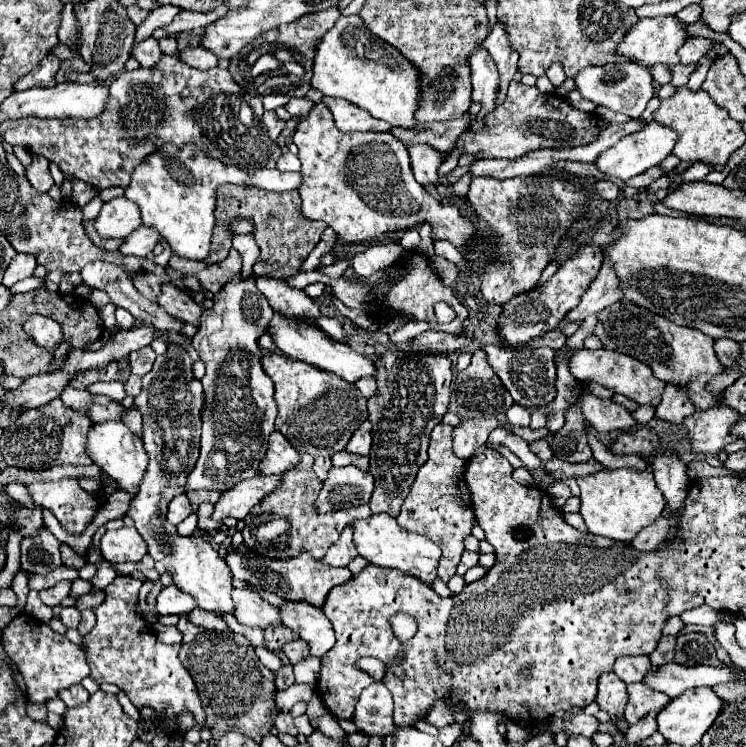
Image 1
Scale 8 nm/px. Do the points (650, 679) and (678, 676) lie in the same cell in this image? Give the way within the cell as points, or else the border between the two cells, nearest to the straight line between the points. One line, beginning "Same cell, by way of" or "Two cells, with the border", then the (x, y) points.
Same cell, by way of (676, 672)

